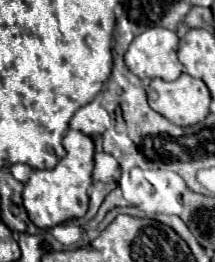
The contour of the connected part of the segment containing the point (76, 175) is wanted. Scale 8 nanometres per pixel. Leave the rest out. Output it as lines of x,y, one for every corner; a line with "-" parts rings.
70,129
62,145
66,149
66,157
54,169
32,171
28,183
24,185
24,207
30,215
30,221
40,229
50,229
70,219
84,217
88,211
88,187
92,185
94,169
94,143
88,135

